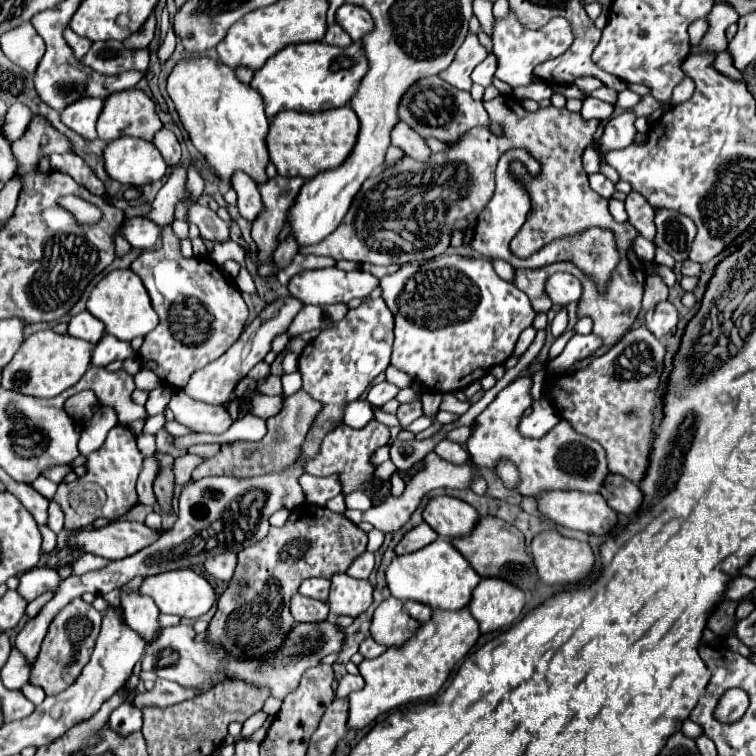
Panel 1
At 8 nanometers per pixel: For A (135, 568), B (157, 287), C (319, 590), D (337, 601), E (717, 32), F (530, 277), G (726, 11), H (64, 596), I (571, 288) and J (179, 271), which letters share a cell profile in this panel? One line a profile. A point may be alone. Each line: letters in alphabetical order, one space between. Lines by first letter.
A H
B J
C
D
E G
F
I

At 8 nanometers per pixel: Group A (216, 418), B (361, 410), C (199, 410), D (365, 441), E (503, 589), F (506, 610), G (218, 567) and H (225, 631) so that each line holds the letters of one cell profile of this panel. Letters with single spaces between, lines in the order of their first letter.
A C
B
D
E F
G
H

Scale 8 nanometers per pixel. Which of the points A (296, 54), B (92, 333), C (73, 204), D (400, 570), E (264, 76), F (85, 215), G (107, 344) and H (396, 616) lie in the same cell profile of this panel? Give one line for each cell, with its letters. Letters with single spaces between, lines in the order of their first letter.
A E
B
C F
D
G
H

